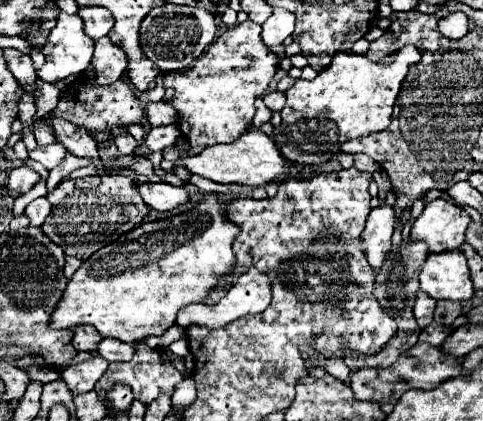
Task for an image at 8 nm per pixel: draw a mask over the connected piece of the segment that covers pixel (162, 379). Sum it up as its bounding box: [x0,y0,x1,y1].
[94,343,182,405]

